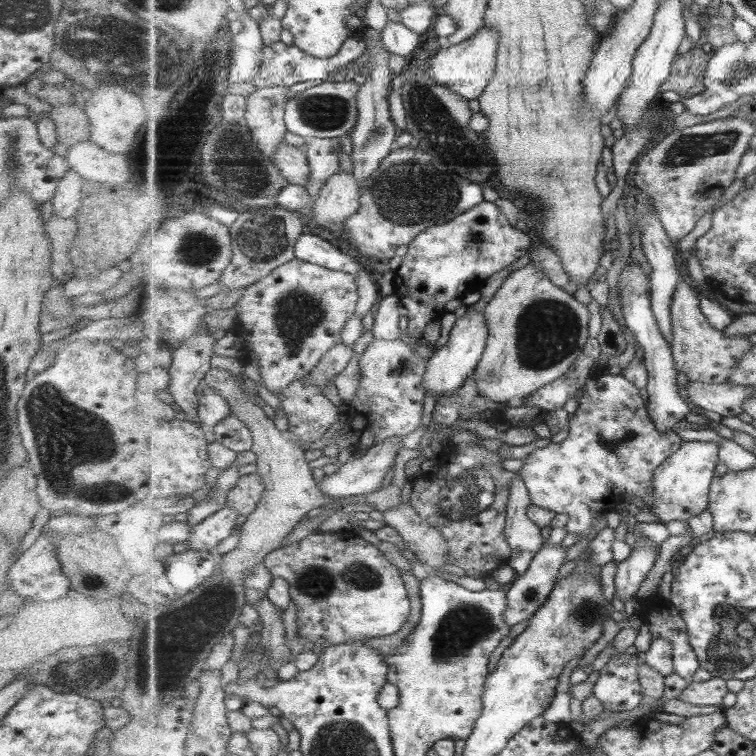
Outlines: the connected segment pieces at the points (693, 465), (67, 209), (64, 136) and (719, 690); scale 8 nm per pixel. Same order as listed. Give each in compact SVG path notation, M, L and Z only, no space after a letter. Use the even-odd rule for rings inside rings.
M684 441L681 448L655 471L650 491L654 496L649 512L659 523L689 521L709 510L715 468L720 462L719 441Z
M70 169L62 179L57 181L57 186L52 196L52 212L59 219L64 218L70 223L71 216L79 208L80 200L84 194L81 193L83 178Z
M73 105L53 107L50 119L56 128L56 141L66 148L90 138L89 121L83 108Z
M713 677L707 681L692 680L677 699L697 706L722 707L728 692L728 680Z

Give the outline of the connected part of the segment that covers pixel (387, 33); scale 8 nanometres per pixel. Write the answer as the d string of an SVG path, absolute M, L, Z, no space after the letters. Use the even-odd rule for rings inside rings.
M389 22L389 25L383 30L383 43L389 53L410 61L423 45L424 39L402 23Z

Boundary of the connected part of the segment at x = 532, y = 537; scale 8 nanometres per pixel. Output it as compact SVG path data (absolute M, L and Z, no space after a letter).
M516 473L516 478L512 480L512 486L510 487L510 500L508 503L508 516L506 524L507 543L511 544L513 551L529 551L531 553L538 552L544 544L544 537L542 534L542 528L535 525L530 520L528 511L532 504L532 496L530 490L526 485L526 482L520 477L519 473Z

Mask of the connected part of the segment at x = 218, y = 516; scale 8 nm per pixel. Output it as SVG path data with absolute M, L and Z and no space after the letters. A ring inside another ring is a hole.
M230 507L215 512L199 526L193 527L187 547L195 551L216 551L217 546L231 536L233 529L236 528L237 518L239 513Z

